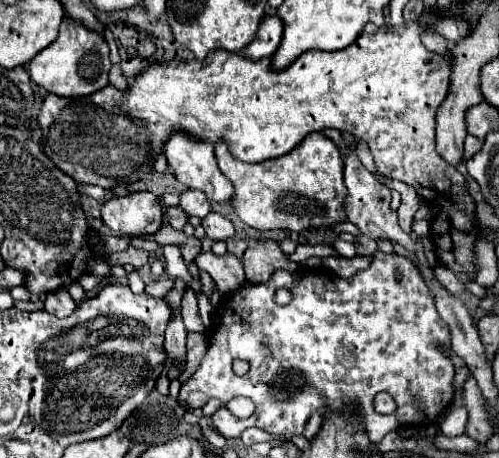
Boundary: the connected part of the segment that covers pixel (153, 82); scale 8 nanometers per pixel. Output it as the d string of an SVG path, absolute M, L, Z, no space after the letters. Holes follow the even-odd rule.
M416 19L400 27L376 27L368 23L350 47L340 51L306 51L286 71L280 73L270 69L270 59L250 61L238 53L214 51L204 61L170 59L146 67L134 77L132 85L126 91L108 85L82 99L46 95L38 115L38 123L42 129L42 149L46 153L44 139L50 139L54 141L56 157L60 161L84 167L74 169L76 183L90 183L94 181L94 177L102 175L128 185L140 181L150 171L150 167L154 167L154 159L164 151L166 141L174 131L182 131L194 141L202 143L224 141L230 153L244 163L262 163L282 157L290 153L312 131L322 131L328 127L346 131L368 143L374 163L382 175L412 185L418 195L434 207L436 215L432 219L432 241L436 245L438 259L442 265L456 271L464 281L470 281L474 279L476 271L472 263L472 247L480 235L480 225L474 215L474 201L464 191L464 177L456 171L456 167L448 165L436 153L434 135L434 115L438 105L446 97L450 67L446 59L438 57L436 53L428 53L428 49L420 41L422 31L428 31L424 19ZM102 109L130 115L132 119L136 115L136 121L130 121L130 117L110 117L110 113L102 113Z

